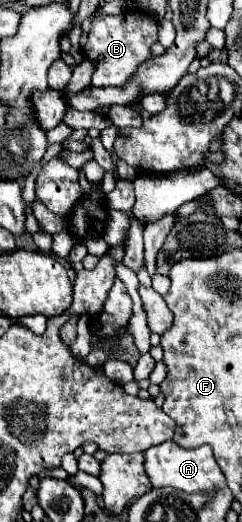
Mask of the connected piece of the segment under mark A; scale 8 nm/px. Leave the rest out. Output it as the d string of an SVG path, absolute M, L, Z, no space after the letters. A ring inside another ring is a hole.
M174 440L162 442L158 446L152 446L144 452L144 468L150 478L152 488L176 488L184 492L212 492L222 486L226 486L224 474L220 466L214 460L212 448L210 446L200 446L200 448L182 448Z

